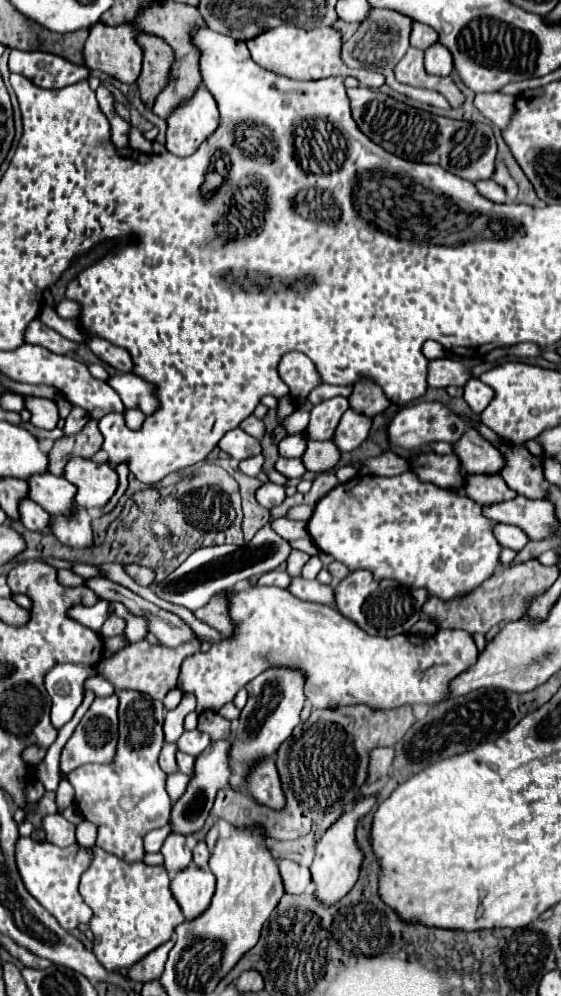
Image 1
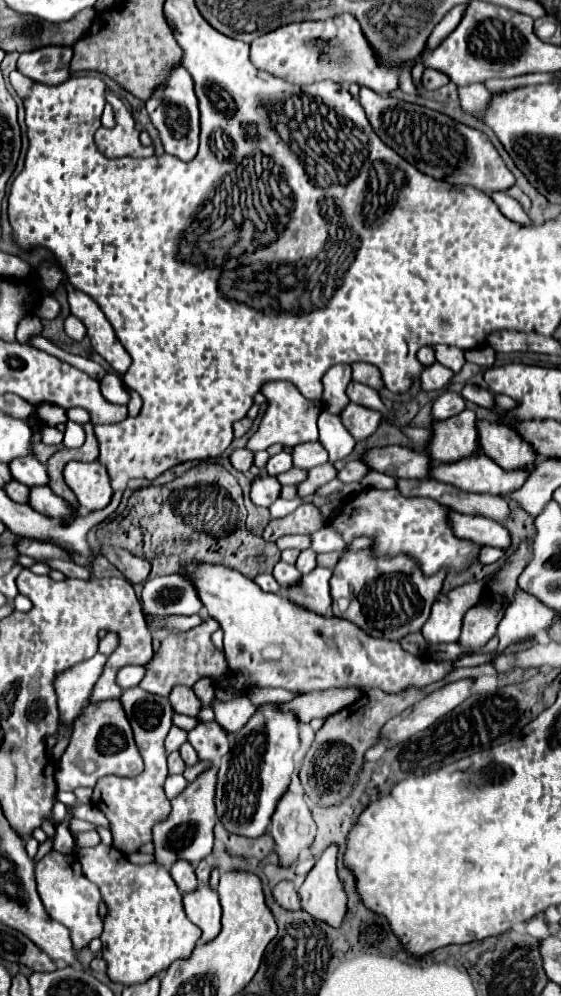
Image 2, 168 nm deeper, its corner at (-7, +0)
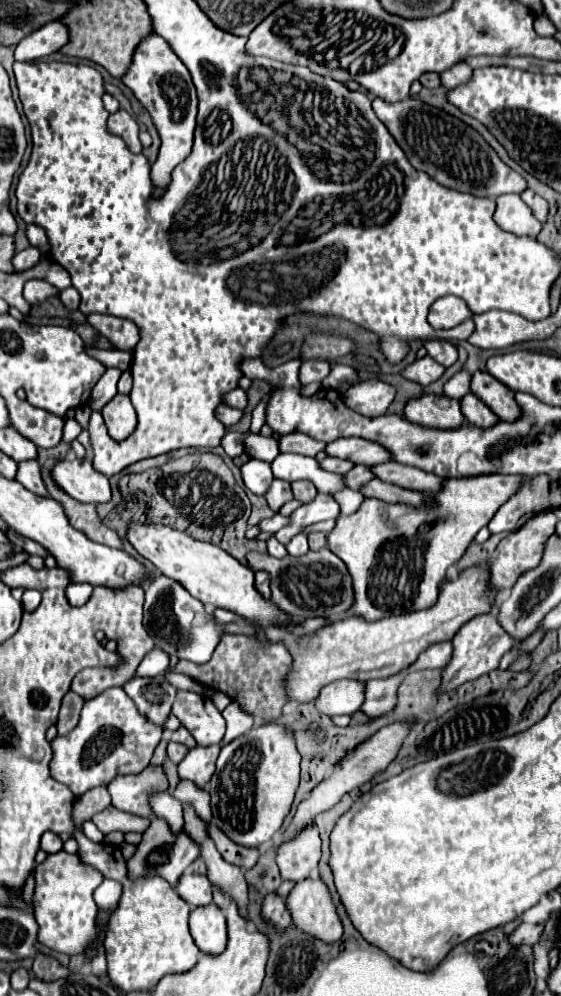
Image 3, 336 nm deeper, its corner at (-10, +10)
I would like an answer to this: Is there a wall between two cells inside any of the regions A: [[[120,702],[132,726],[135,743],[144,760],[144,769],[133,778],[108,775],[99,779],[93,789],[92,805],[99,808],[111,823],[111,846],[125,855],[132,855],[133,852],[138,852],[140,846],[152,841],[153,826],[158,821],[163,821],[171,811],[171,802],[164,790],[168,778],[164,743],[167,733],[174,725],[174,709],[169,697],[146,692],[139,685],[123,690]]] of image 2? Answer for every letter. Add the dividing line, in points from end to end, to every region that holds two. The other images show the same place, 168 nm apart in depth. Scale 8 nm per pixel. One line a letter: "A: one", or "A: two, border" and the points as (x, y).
A: one

